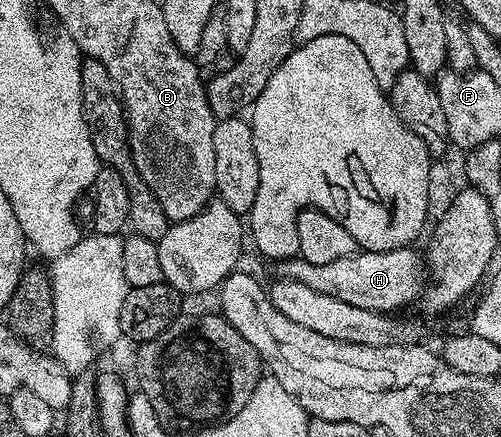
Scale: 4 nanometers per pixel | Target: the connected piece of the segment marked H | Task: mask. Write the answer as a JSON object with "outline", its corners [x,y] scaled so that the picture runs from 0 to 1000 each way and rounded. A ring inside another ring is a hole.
{"outline":[[[824,565],[764,577],[717,572],[695,590],[647,600],[647,609],[631,609],[601,590],[559,595],[551,604],[553,629],[567,641],[607,645],[607,654],[623,654],[623,664],[679,682],[679,691],[695,691],[701,700],[719,700],[719,709],[786,719],[802,709],[794,705],[814,703],[832,677],[836,684],[854,648],[854,616],[844,579],[826,574]]]}

